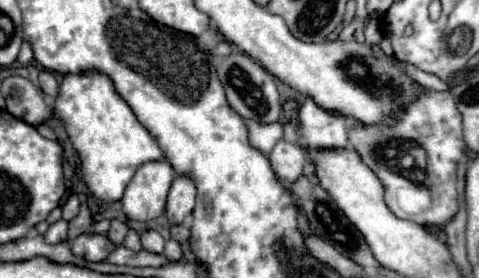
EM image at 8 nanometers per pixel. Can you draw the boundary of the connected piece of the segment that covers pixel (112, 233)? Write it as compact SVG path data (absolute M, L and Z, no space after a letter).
M113 218L113 220L111 220L111 230L107 232L107 236L109 236L115 244L121 244L123 238L125 238L125 234L127 234L127 230L129 230L127 222L121 222L121 220Z

